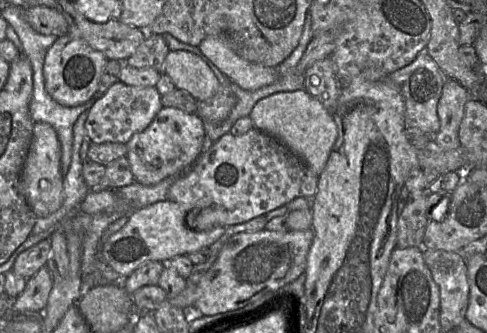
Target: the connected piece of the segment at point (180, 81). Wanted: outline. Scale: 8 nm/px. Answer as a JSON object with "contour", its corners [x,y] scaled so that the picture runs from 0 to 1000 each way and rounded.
{"contour":[[[349,150],[339,174],[337,216],[361,264],[384,273],[402,303],[431,297],[450,270],[450,243],[429,195],[392,156]]]}

